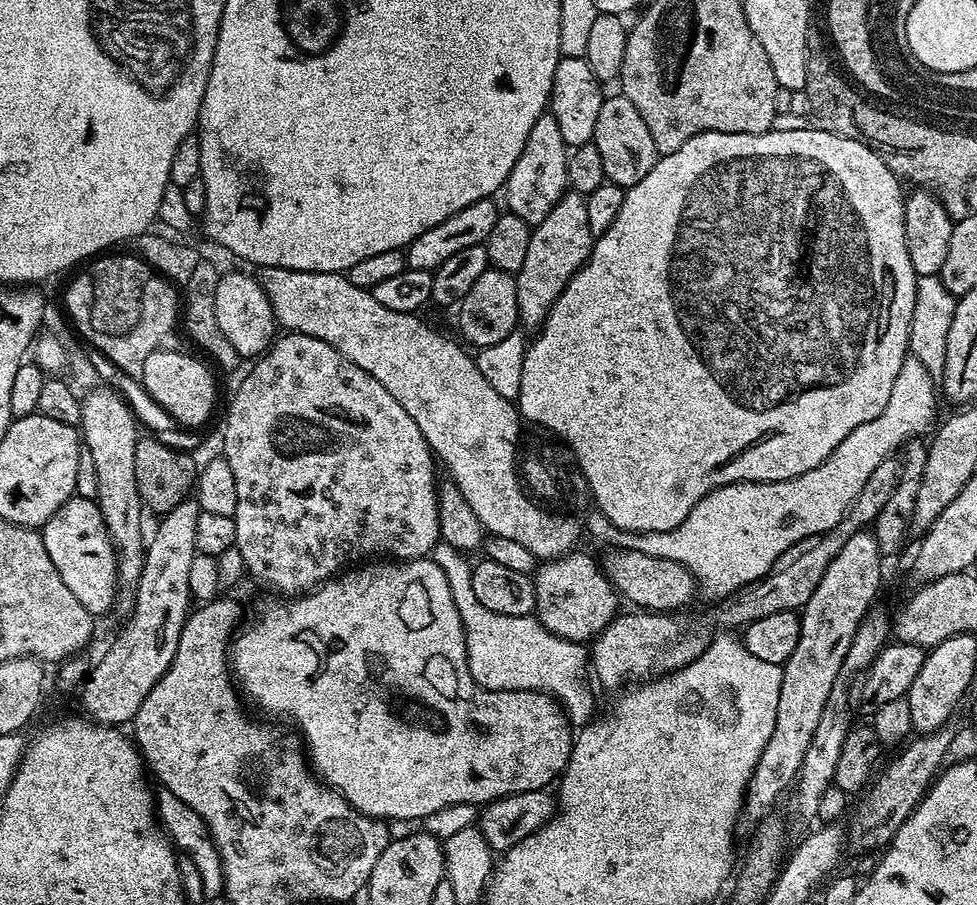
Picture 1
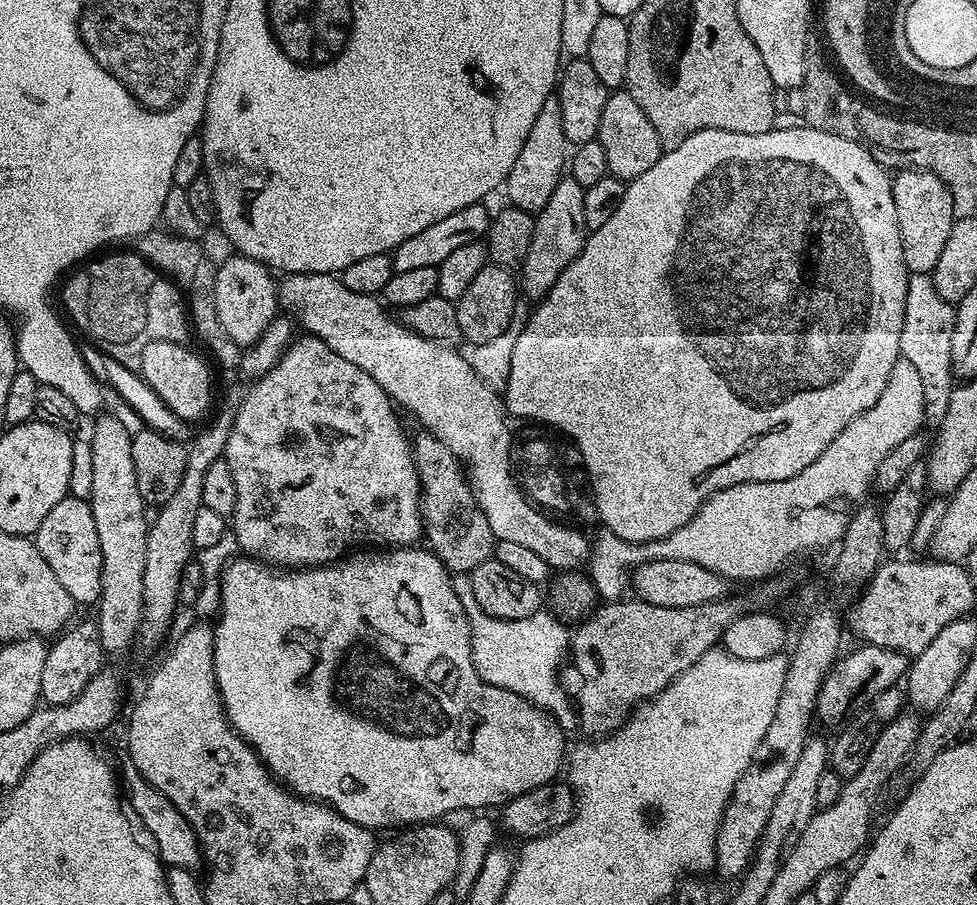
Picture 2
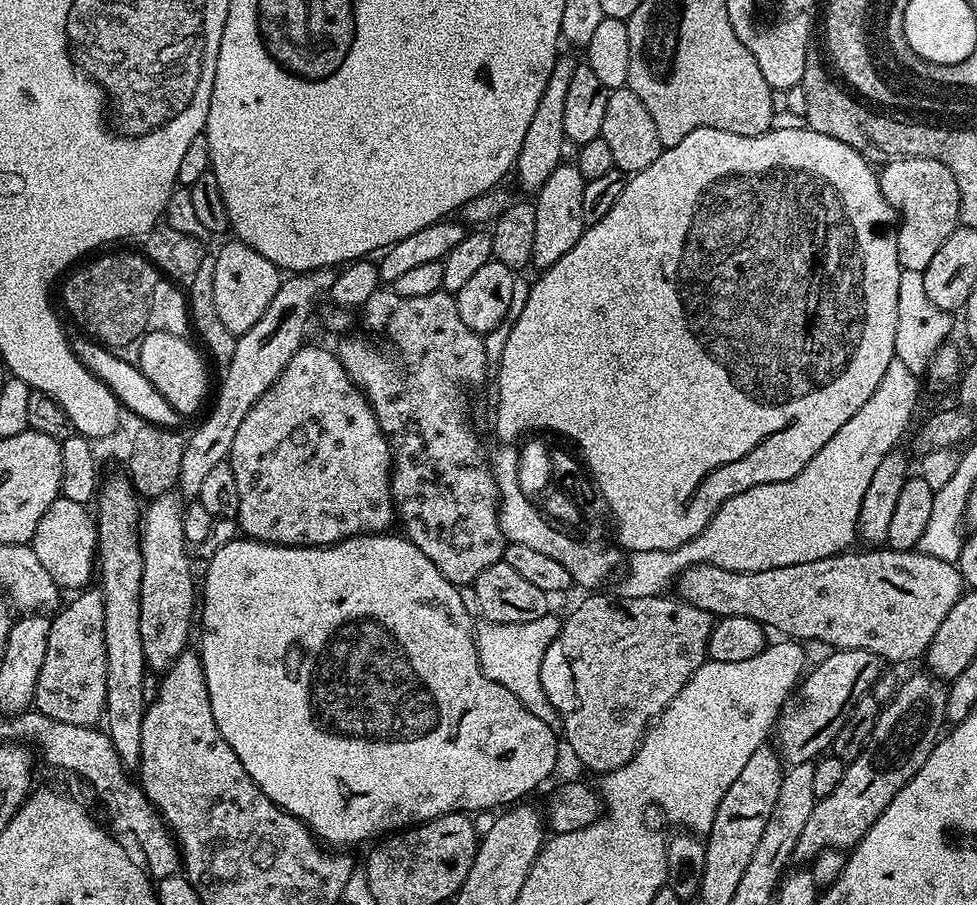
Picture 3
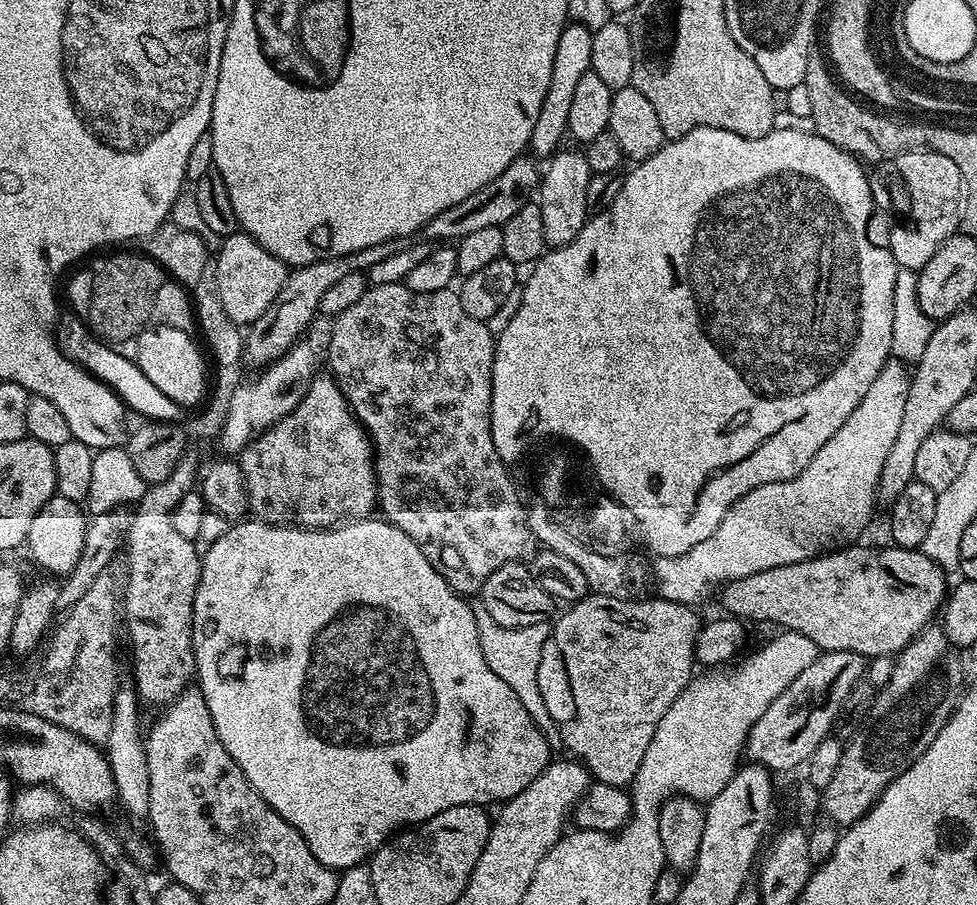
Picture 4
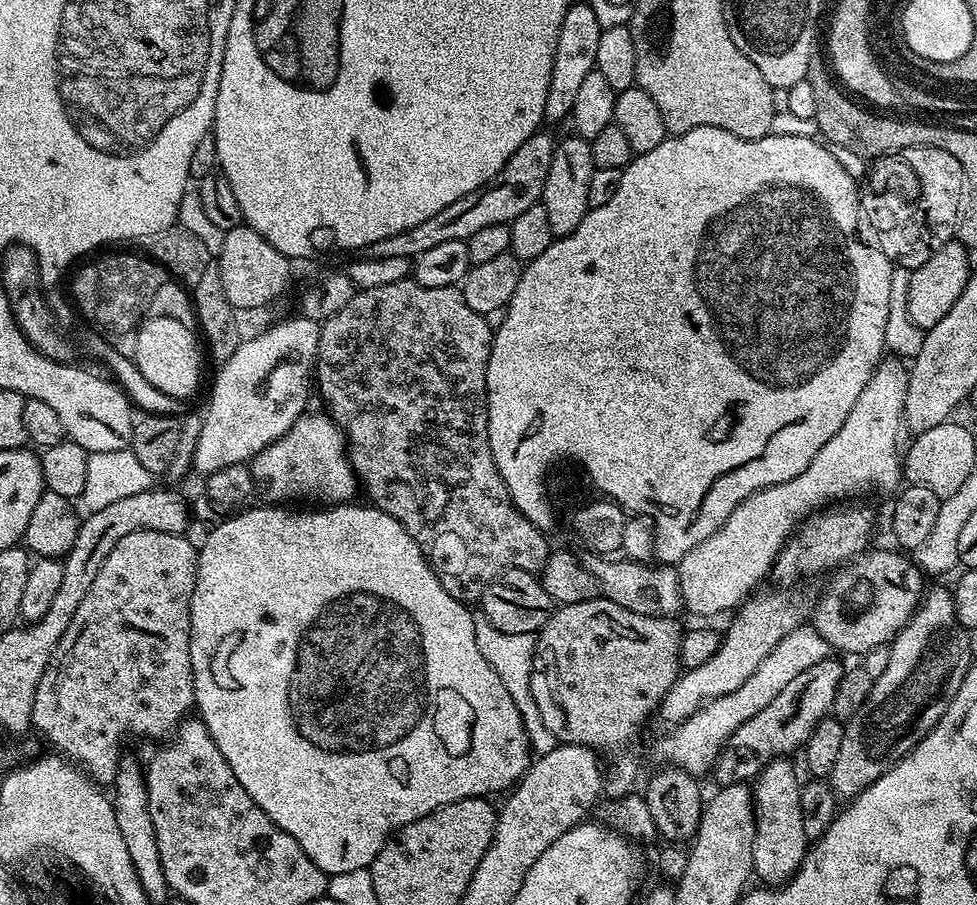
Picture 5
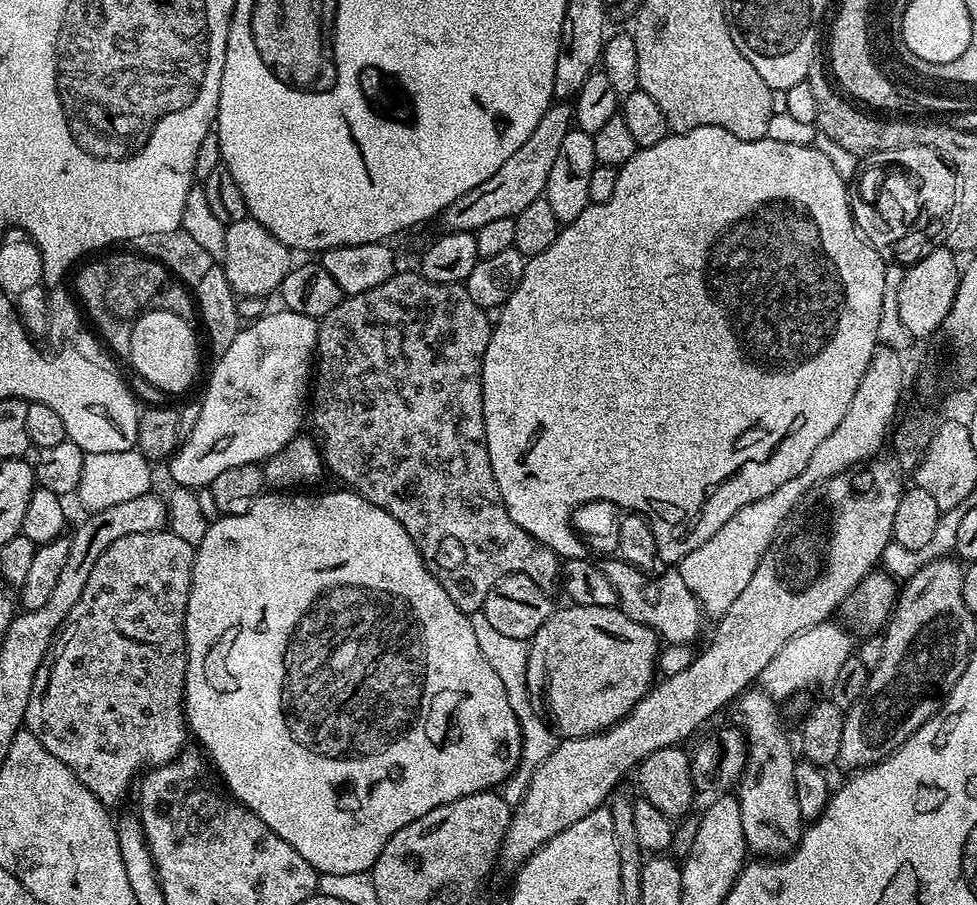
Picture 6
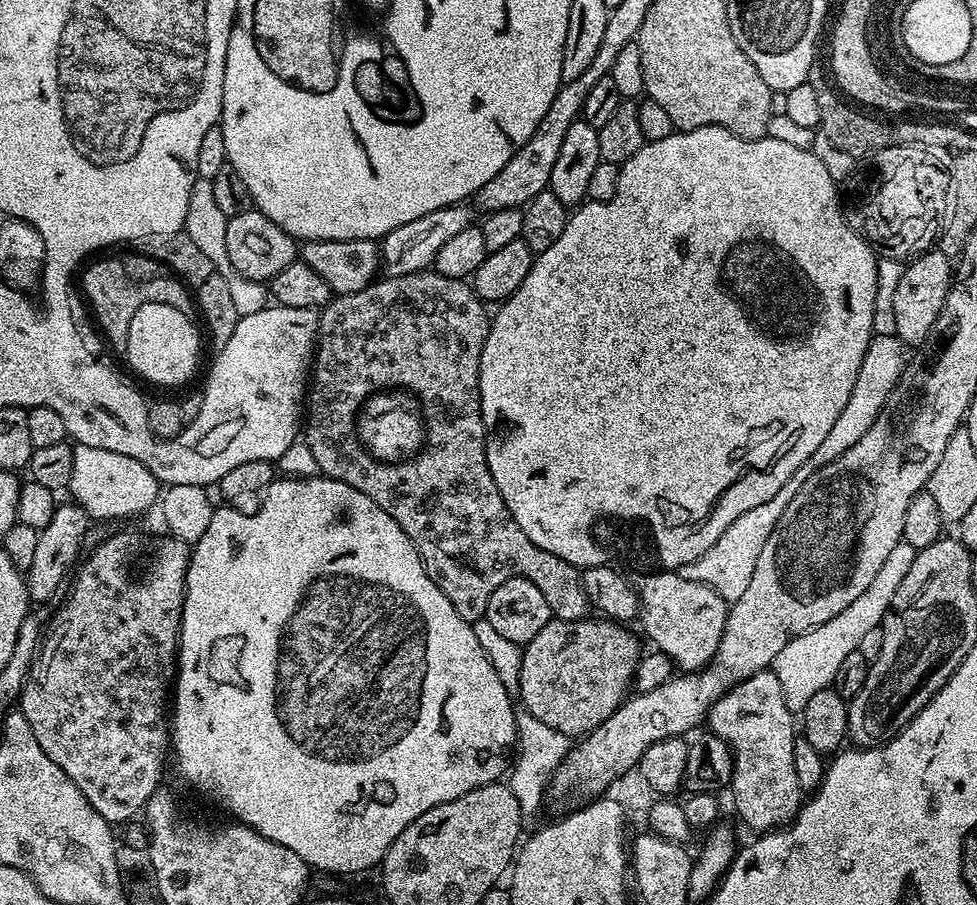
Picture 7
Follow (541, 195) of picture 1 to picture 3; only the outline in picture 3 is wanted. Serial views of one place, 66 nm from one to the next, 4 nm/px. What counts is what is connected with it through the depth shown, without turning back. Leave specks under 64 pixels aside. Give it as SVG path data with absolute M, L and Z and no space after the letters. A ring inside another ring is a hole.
M561 55L557 59L554 70L550 74L550 82L546 82L546 90L542 92L542 98L538 100L538 110L534 110L534 118L530 121L530 127L526 129L526 138L522 142L522 150L516 159L514 176L520 179L520 184L530 194L536 194L543 187L550 174L565 159L564 144L564 119L566 118L566 94L570 87L570 78L574 78L574 70L577 61Z

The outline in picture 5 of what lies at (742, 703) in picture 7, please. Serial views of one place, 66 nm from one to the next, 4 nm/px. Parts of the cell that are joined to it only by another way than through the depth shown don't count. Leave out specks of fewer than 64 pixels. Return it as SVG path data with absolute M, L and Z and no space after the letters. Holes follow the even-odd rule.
M777 758L767 761L754 780L754 799L756 801L756 833L754 834L754 854L752 871L757 881L768 886L787 884L810 847L803 829L800 791L802 780L796 777L791 759Z

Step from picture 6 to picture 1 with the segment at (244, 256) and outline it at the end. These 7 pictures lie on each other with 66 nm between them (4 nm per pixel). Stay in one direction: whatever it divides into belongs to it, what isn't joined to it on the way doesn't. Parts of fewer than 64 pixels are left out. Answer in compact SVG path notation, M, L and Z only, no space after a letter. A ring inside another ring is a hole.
M225 271L221 275L214 294L214 315L218 317L222 334L226 334L226 339L234 345L234 350L238 350L240 357L259 358L272 347L278 332L276 315L253 273L251 276L248 272Z

